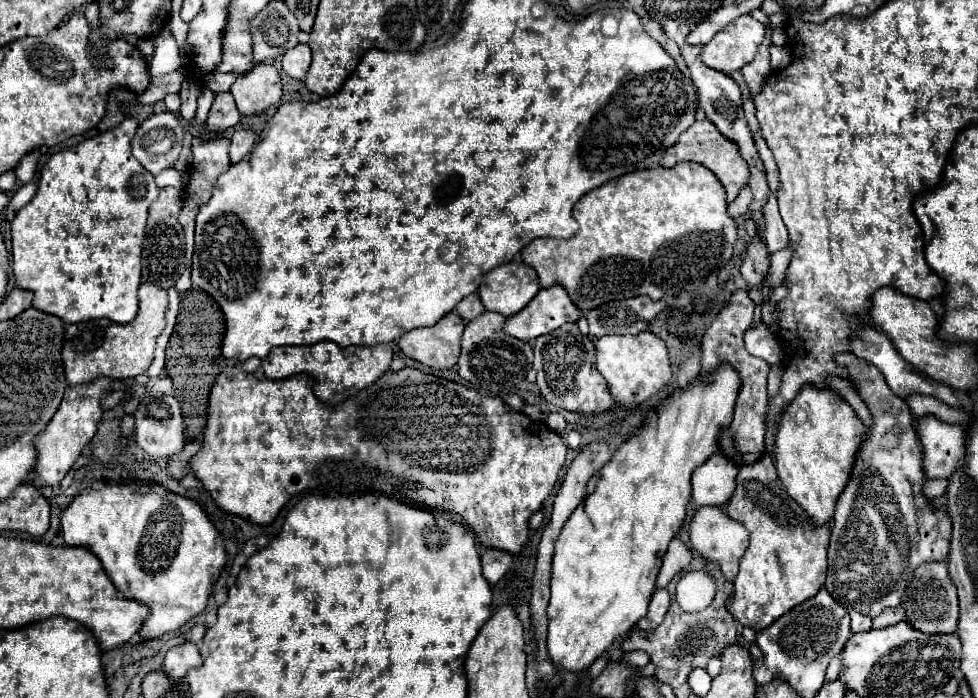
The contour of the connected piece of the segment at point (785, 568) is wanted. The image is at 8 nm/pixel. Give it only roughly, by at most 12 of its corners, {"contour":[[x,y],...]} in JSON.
{"contour":[[768,454],[726,514],[750,534],[728,600],[764,630],[824,586],[830,524],[786,494]]}

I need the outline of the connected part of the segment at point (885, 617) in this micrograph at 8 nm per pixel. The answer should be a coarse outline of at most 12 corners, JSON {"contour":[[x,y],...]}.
{"contour":[[902,606],[886,608],[874,618],[874,628],[888,628],[904,620]]}

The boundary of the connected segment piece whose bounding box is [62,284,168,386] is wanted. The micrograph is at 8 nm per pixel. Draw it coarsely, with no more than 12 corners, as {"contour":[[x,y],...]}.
{"contour":[[138,290],[130,324],[64,326],[68,384],[144,374],[168,294]]}

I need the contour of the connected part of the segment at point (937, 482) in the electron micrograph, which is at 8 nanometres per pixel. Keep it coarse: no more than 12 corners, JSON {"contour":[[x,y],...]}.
{"contour":[[928,478],[922,494],[926,498],[940,498],[948,482]]}

